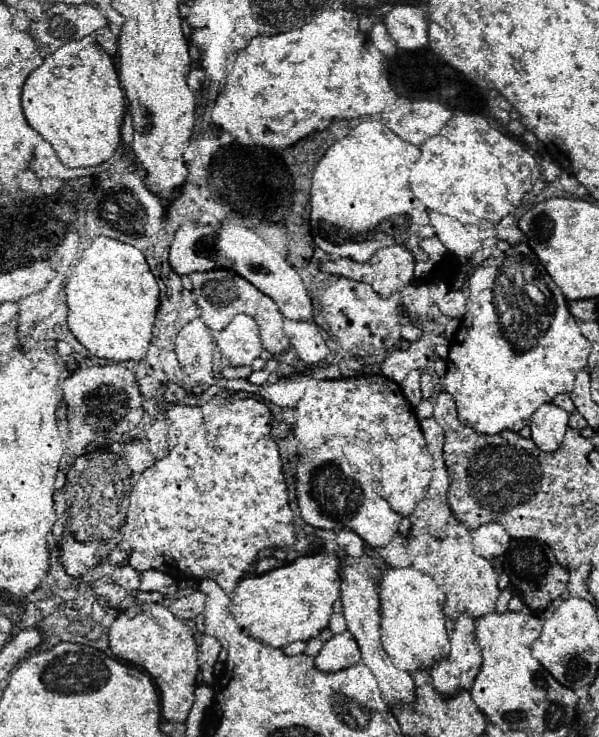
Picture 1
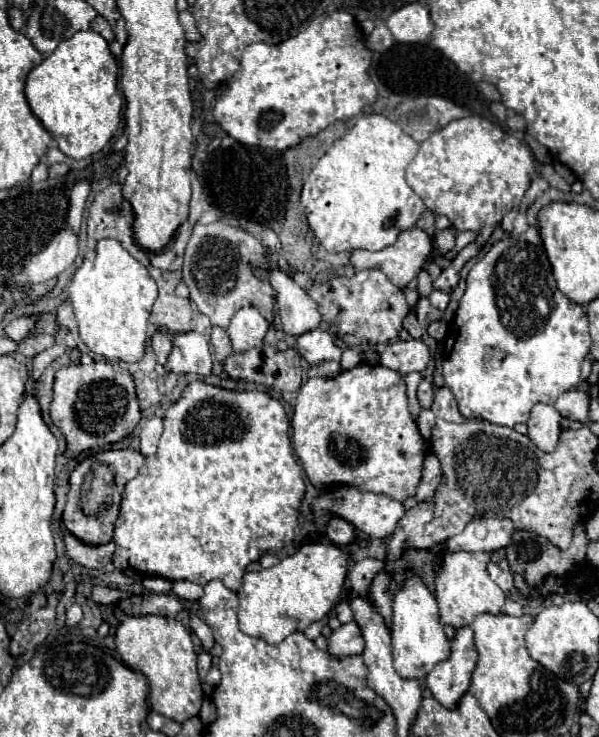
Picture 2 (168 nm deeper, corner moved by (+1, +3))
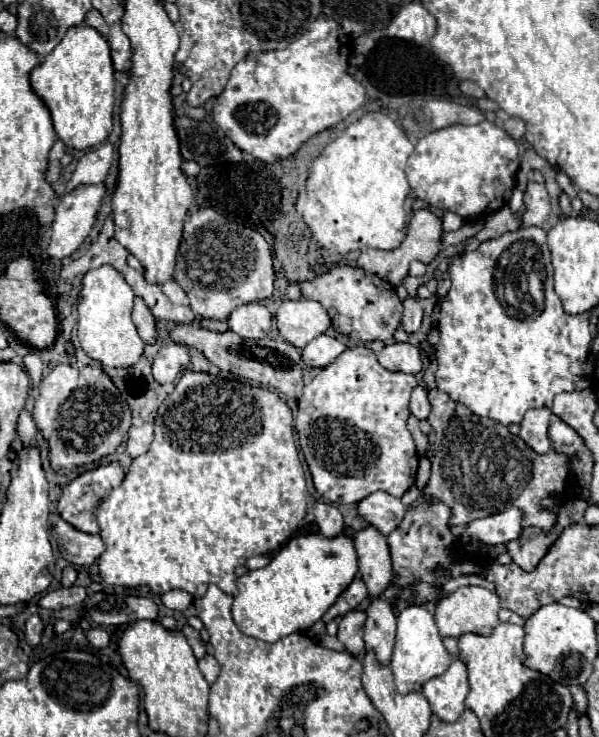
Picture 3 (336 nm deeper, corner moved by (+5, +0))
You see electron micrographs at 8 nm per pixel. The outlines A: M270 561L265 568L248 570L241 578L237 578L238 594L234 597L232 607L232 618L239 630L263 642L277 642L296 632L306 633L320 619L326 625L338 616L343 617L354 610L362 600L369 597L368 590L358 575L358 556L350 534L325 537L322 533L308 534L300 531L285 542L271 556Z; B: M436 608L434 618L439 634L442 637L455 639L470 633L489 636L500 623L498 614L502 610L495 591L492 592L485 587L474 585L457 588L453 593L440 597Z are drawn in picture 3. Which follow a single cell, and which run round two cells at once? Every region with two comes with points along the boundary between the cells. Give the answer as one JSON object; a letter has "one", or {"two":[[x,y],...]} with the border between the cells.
{"A":{"two":[[358,576],[322,614],[322,618]]},"B":"one"}

